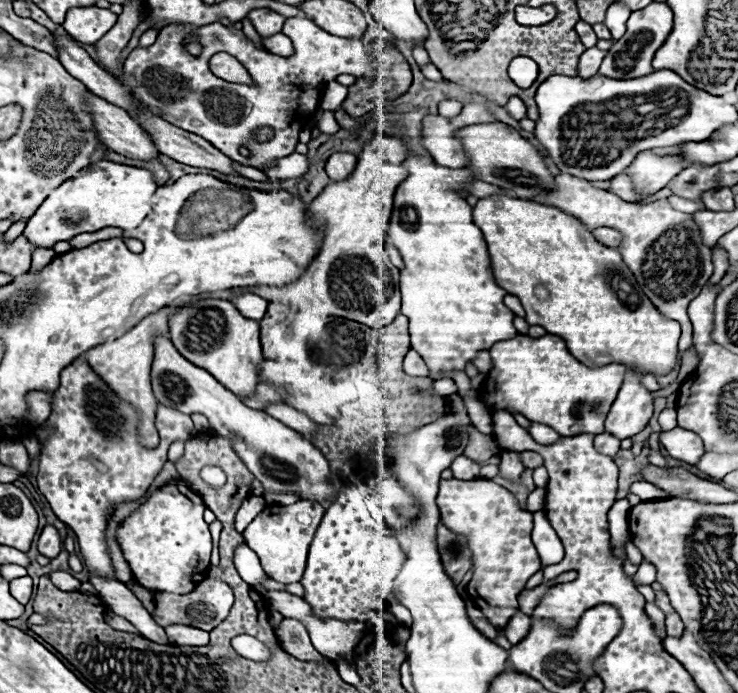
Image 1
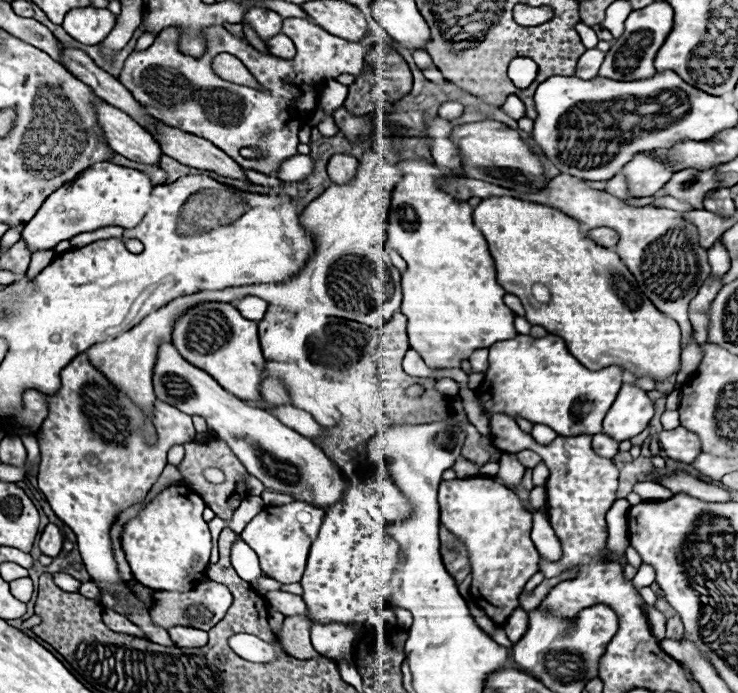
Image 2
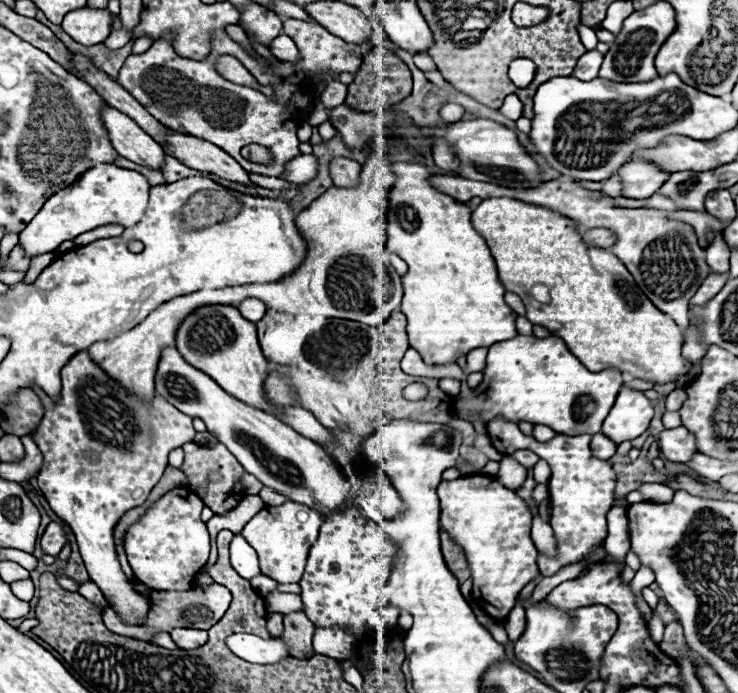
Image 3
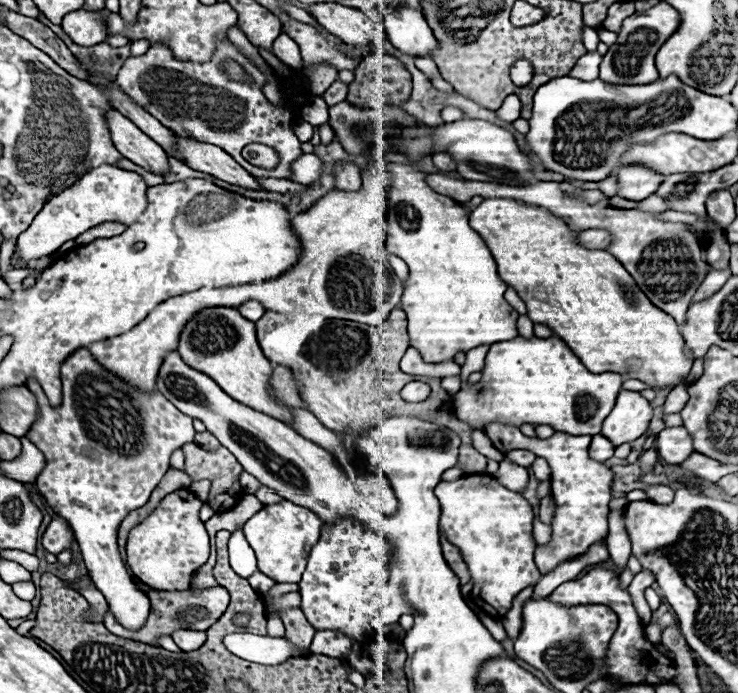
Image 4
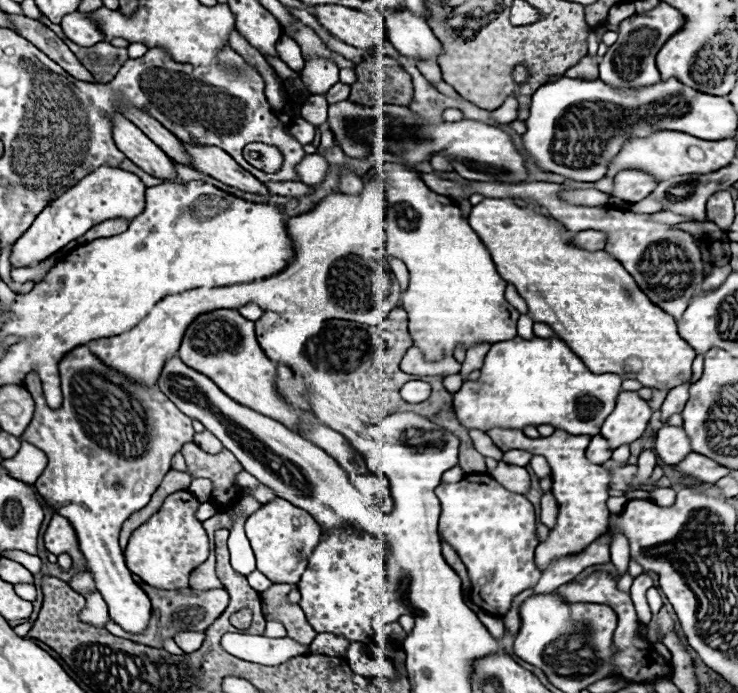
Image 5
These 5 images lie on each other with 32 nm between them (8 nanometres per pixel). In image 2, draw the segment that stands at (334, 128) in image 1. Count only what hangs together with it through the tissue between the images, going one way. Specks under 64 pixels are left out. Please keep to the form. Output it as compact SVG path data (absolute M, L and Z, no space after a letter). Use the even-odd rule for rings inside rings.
M326 112L324 120L318 124L318 130L322 136L334 136L334 132L338 132L338 126L334 124L334 118L330 112Z

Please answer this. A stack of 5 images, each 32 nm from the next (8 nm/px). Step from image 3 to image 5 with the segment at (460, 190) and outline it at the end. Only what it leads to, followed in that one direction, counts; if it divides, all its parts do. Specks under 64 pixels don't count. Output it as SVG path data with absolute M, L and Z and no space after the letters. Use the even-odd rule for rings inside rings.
M424 174L424 182L438 194L446 194L454 200L468 200L472 194L482 196L498 196L498 198L520 198L526 204L538 204L544 206L556 220L560 220L568 230L580 232L580 230L602 230L608 234L606 252L612 254L616 260L622 262L622 266L634 276L640 290L664 312L674 316L676 320L682 318L682 314L688 308L688 302L692 300L698 284L704 280L704 262L698 244L694 242L694 236L670 226L650 220L650 214L638 214L632 210L616 210L608 204L602 206L582 206L582 204L570 204L560 198L560 190L570 190L566 184L552 184L552 182L530 182L530 184L498 184L498 182L468 182L458 184L454 180L446 180L438 174Z

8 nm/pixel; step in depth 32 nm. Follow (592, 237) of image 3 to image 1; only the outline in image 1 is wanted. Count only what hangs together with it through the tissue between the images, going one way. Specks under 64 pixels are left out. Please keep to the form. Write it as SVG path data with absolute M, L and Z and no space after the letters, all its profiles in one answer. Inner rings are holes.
M596 228L592 230L594 238L598 238L602 244L608 244L612 248L618 248L622 244L622 234L614 228Z

